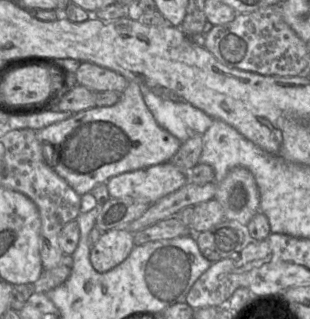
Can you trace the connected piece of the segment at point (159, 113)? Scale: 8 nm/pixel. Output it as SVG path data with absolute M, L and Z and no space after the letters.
M142 87L142 96L159 126L181 142L197 134L204 134L213 123L209 115L186 101L163 99L147 87Z

